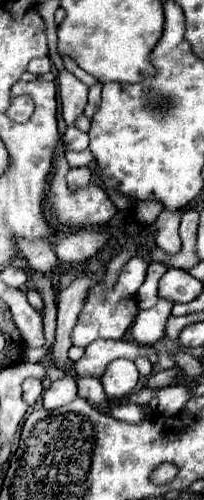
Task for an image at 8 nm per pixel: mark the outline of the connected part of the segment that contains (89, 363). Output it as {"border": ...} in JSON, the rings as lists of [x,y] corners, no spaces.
{"border":[[[96,340],[86,347],[84,356],[74,362],[74,370],[78,374],[78,378],[84,376],[92,376],[92,378],[100,378],[104,374],[104,368],[116,360],[116,358],[138,358],[138,356],[146,356],[155,364],[158,361],[157,352],[151,347],[142,347],[133,341],[128,340]]]}

